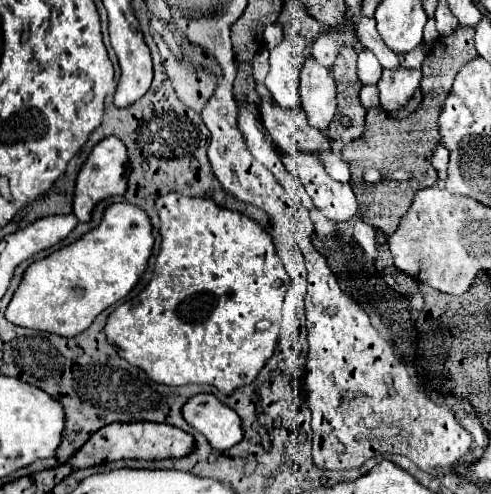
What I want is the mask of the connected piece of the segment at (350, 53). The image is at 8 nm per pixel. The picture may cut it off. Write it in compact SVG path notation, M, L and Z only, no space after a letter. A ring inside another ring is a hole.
M341 47L335 65L331 69L337 85L337 113L329 125L329 137L341 147L347 145L351 139L363 133L365 109L359 103L359 89L361 83L355 73L357 51L351 47Z

